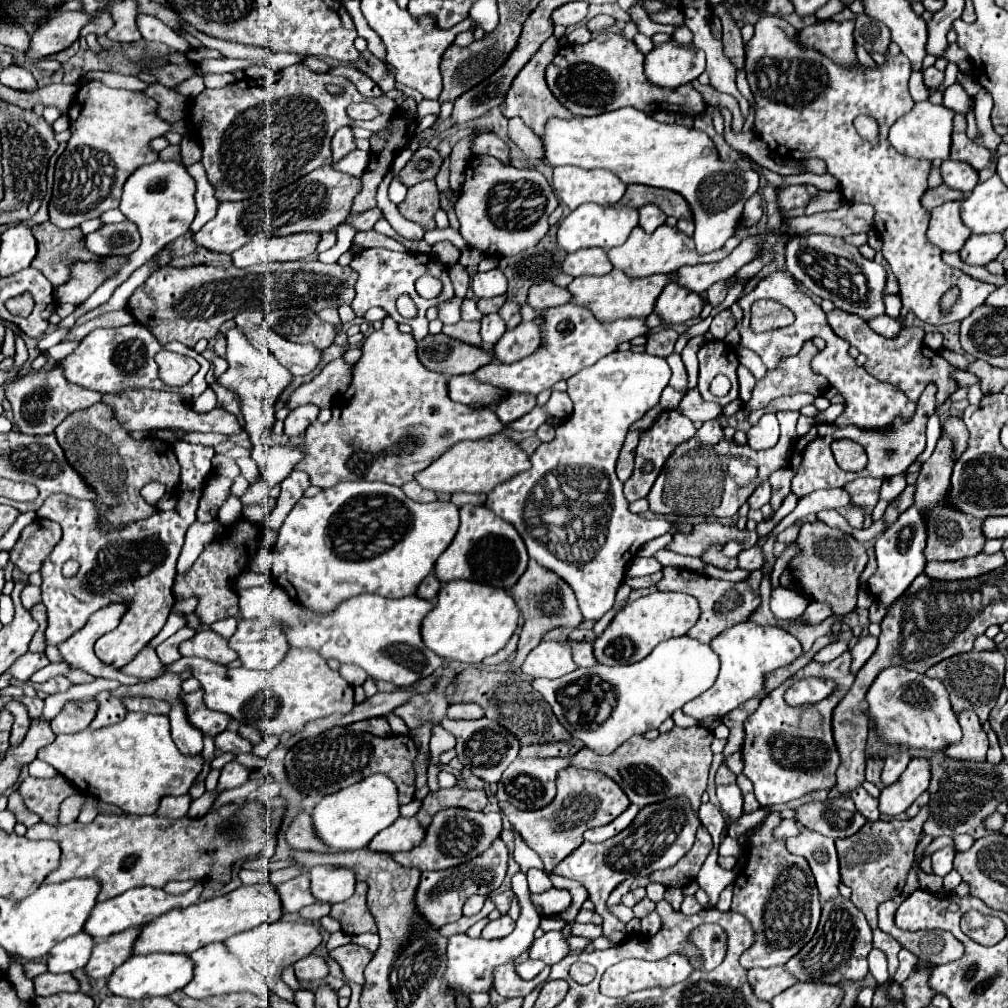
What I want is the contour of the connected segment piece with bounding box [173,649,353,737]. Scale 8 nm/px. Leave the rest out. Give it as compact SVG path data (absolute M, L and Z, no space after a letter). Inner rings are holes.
M289 649L285 659L269 671L251 671L245 667L229 669L229 667L211 663L207 659L197 659L197 657L189 657L189 659L181 657L173 665L179 671L189 669L193 673L193 677L201 683L201 687L205 691L205 705L209 709L227 713L231 719L257 729L261 733L261 737L283 735L283 733L297 735L303 731L305 723L309 723L309 721L327 717L331 713L349 713L353 709L353 687L337 671L331 671L327 661L319 653L313 653L313 649Z

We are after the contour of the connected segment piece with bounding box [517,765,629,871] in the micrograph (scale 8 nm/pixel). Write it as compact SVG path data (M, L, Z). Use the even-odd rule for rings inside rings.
M571 765L557 775L557 797L545 809L533 811L533 817L517 815L517 831L525 839L525 843L543 859L545 871L555 869L571 851L575 851L583 843L583 831L589 827L599 827L611 823L629 807L629 799L623 789L609 781L609 777L601 777L593 771L573 769Z

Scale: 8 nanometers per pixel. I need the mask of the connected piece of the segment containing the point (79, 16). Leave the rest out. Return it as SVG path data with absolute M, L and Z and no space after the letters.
M67 11L41 23L31 35L31 43L29 43L25 57L43 59L45 55L53 55L53 53L67 49L79 37L79 29L87 21L89 21L87 13Z

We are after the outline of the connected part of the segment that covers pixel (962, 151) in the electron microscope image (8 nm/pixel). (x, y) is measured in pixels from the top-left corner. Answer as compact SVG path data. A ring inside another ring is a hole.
M955 115L953 119L955 127L953 127L953 143L951 143L951 159L961 159L965 163L969 163L973 169L983 169L987 167L987 163L991 161L991 151L973 143L965 129L967 129L967 121L963 115Z

